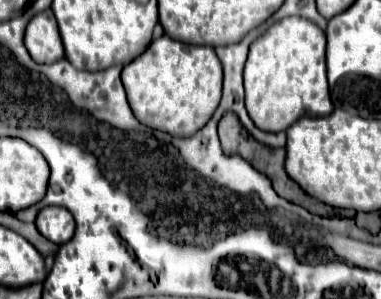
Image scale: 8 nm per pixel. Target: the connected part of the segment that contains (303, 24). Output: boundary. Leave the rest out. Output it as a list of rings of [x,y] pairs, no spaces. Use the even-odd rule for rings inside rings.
[[[287,16],[269,26],[251,46],[245,64],[245,106],[257,128],[287,130],[297,118],[333,112],[325,72],[325,32],[307,18]]]

